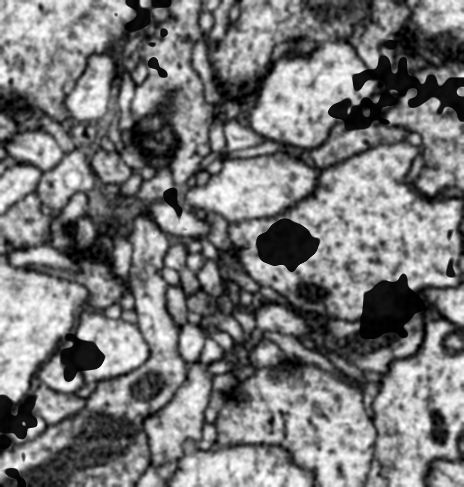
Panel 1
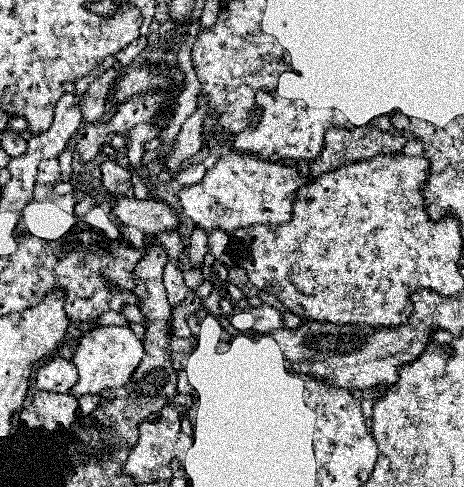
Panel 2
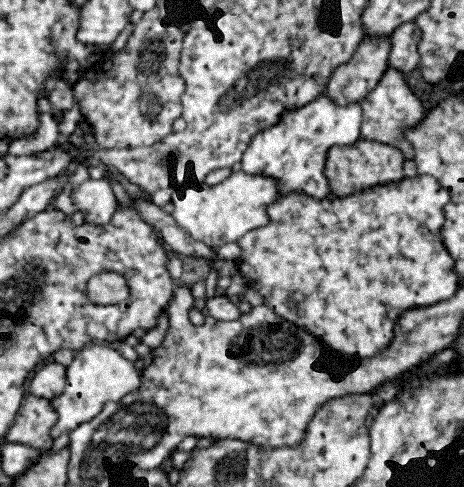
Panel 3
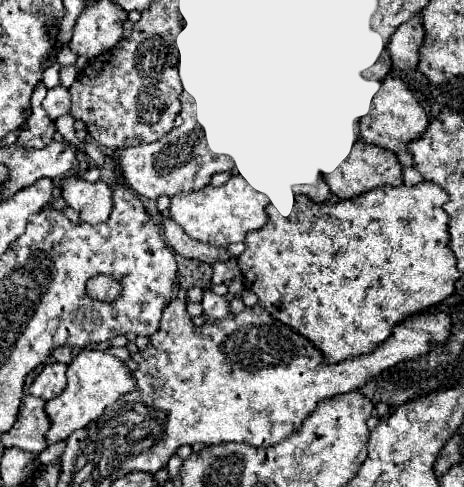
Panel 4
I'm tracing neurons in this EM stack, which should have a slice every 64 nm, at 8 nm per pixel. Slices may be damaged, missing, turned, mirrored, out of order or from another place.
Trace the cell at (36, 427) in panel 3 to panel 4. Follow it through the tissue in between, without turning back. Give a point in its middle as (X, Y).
(29, 434)

